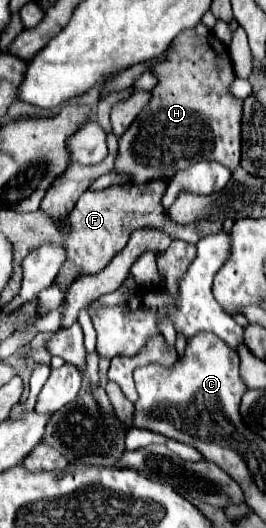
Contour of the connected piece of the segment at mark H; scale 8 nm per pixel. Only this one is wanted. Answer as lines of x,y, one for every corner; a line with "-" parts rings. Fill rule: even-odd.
198,23
194,29
180,33
172,41
164,61
154,63
148,71
158,79
158,83
150,91
152,97
146,107
140,111
128,131
118,137
120,153
112,171
128,175
134,185
140,185
152,179
168,179
178,169
186,169
198,159
214,159
230,169
236,169
240,165
240,127
244,103
230,93
230,85
236,79
236,73
226,45
212,33
212,29
208,29
204,23

